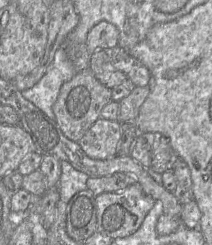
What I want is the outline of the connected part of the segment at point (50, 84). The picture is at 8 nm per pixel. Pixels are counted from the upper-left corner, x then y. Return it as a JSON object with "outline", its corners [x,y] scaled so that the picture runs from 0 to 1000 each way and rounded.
{"outline":[[[283,196],[193,327],[151,359],[99,371],[99,380],[118,404],[151,416],[236,486],[259,490],[250,429],[274,404],[283,363],[358,302],[363,290],[311,208],[302,196]]]}

